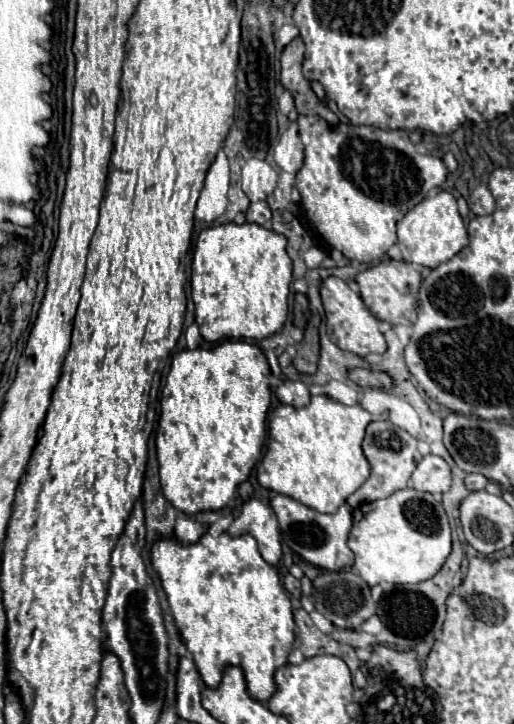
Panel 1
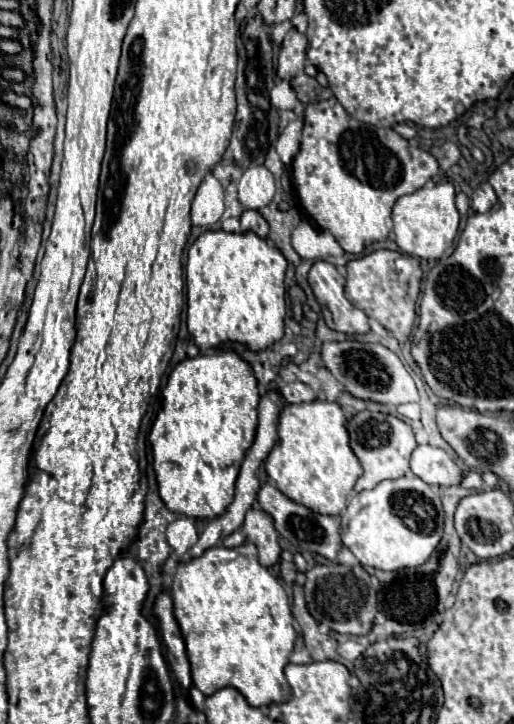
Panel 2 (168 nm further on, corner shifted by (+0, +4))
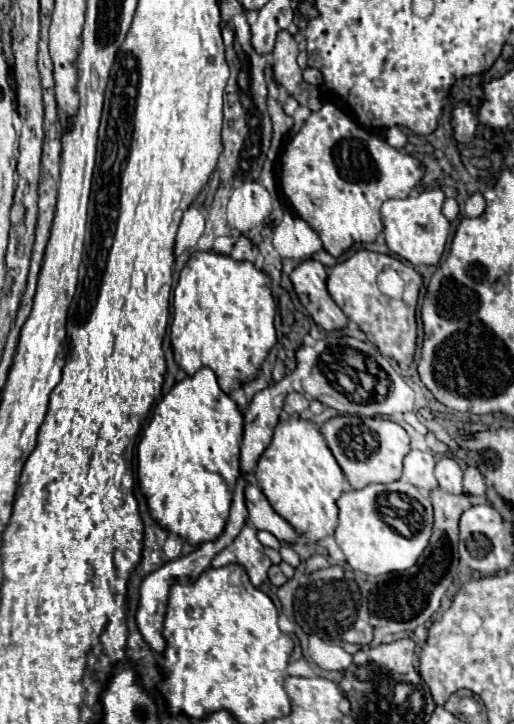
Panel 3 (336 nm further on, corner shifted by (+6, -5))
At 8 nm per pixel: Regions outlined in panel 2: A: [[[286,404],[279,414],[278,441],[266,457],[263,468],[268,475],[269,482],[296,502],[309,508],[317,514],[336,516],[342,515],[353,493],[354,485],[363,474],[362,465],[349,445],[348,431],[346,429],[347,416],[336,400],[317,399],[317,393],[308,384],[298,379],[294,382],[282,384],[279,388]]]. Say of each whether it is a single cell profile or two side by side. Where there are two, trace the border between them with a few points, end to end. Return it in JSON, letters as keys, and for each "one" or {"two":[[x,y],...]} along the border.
{"A":{"two":[[316,399],[307,402],[286,403]]}}

